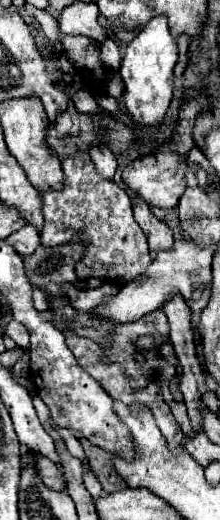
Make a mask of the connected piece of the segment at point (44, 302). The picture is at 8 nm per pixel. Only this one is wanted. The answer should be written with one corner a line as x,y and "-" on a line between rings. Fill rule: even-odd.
38,288
34,289
32,300
34,302
34,307
41,312
47,311
50,307
50,298

